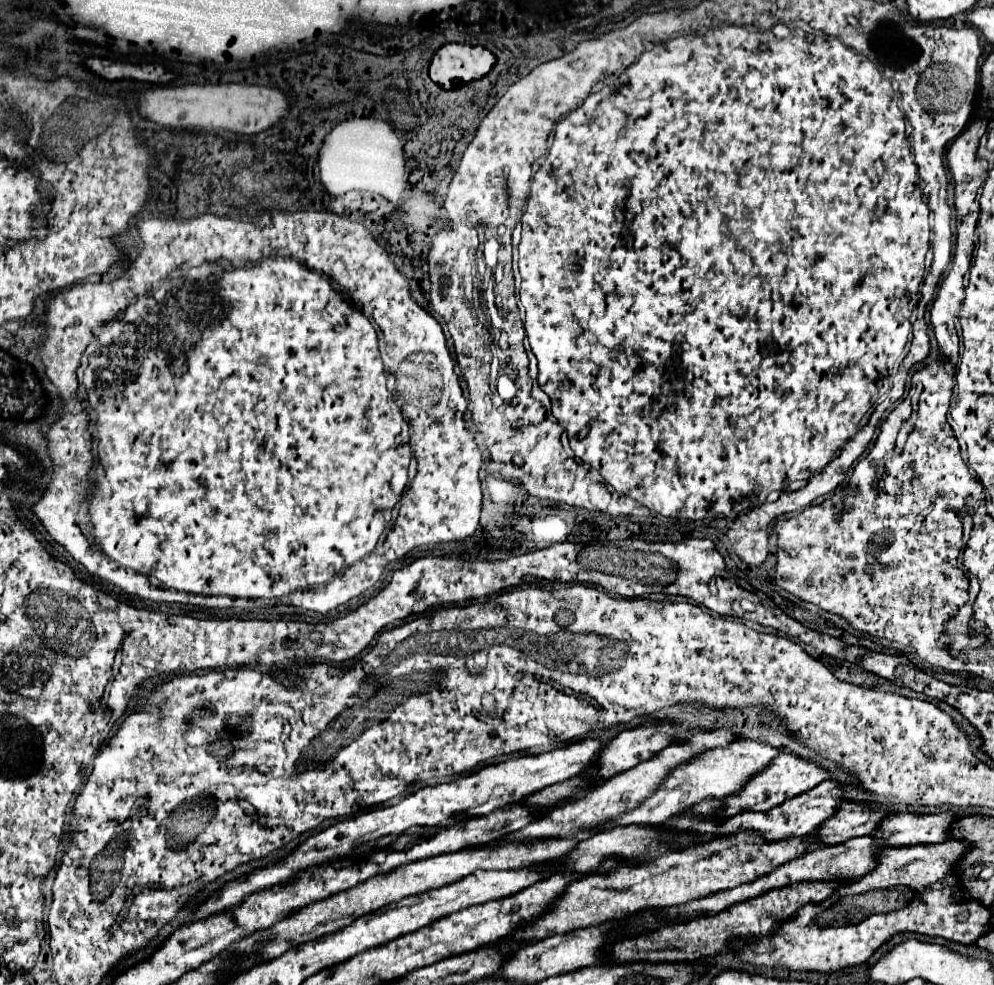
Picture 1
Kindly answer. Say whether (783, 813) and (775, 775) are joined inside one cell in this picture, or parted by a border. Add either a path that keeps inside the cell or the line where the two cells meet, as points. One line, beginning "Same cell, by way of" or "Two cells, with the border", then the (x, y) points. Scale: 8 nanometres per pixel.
Two cells, with the border (755, 813), (771, 810), (771, 808), (786, 802), (789, 798), (795, 798), (795, 796), (799, 796), (799, 794), (803, 794), (807, 790)

